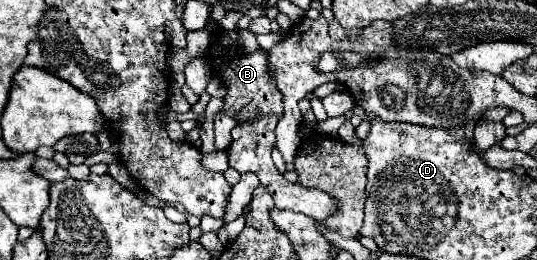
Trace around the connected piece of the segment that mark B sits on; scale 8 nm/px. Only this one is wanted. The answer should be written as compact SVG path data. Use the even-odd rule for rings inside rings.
M210 18L206 24L206 30L210 34L210 46L208 46L208 58L210 58L210 66L214 70L214 74L222 80L224 88L226 88L226 96L224 96L224 106L222 106L222 114L238 120L238 124L232 130L232 144L228 148L228 162L234 170L238 170L240 174L244 172L254 172L260 178L260 184L270 192L270 196L276 202L276 208L280 210L292 210L292 212L300 212L306 216L316 218L318 222L324 220L324 216L328 216L328 212L336 210L336 202L320 190L314 188L300 188L298 184L292 184L288 180L284 180L284 176L276 170L270 152L276 144L276 136L274 136L274 128L284 112L284 102L282 102L282 94L276 88L276 80L274 80L274 72L270 70L270 62L268 62L268 52L264 48L258 48L256 52L248 54L242 48L230 48L222 44L222 32L218 28L212 28L214 20Z

